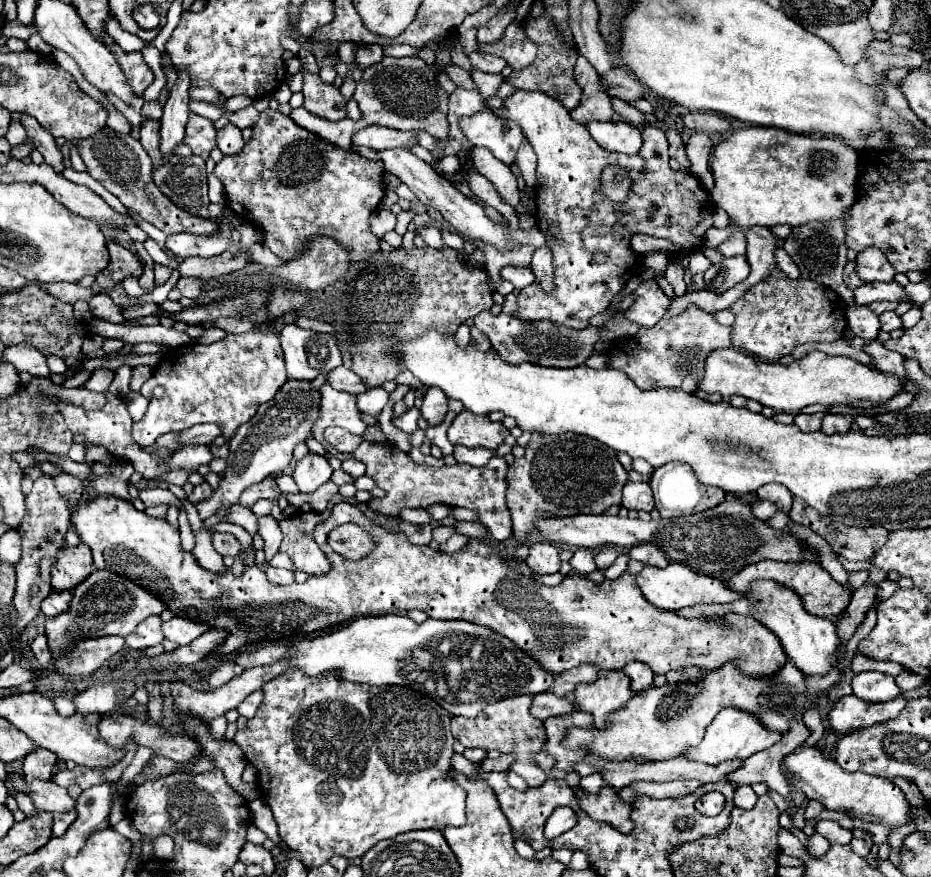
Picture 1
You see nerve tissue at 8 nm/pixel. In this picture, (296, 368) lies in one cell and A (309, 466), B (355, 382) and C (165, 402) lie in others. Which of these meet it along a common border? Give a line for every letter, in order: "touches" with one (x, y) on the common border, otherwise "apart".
A: apart
B: touches (334, 368)
C: touches (283, 356)

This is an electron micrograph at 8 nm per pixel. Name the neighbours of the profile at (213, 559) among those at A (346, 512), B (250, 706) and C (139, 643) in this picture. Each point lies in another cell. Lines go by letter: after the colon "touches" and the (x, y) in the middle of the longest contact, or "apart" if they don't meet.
A: touches (205, 568)
B: apart
C: apart

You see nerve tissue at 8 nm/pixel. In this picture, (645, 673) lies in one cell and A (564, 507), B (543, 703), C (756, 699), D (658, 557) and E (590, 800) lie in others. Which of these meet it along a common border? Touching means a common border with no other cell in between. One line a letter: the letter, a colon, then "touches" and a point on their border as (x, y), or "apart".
A: apart
B: apart
C: touches (643, 689)
D: apart
E: apart

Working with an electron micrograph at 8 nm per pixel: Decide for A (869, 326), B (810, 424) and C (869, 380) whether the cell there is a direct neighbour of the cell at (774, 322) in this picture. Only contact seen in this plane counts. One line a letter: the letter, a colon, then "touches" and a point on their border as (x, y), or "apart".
A: touches (846, 316)
B: apart
C: touches (752, 355)

